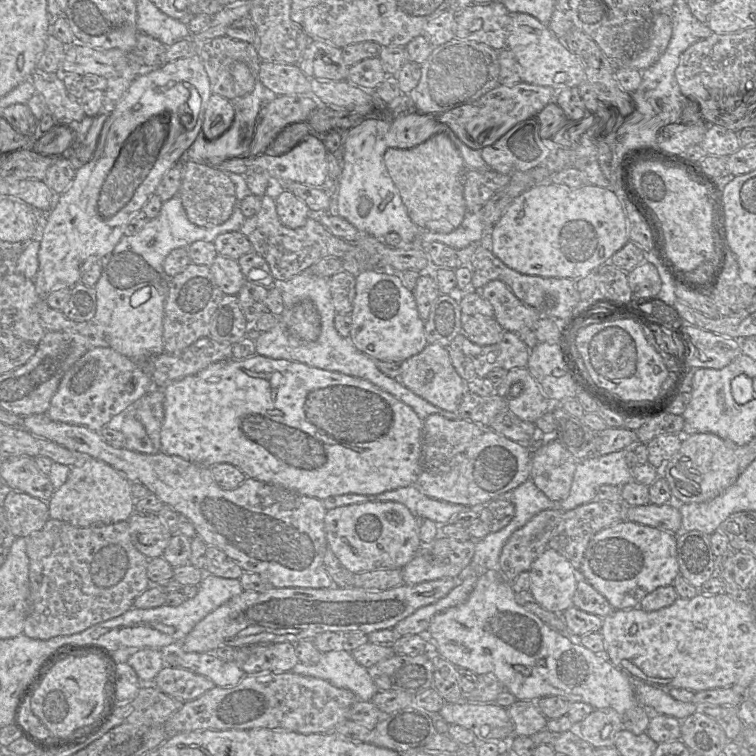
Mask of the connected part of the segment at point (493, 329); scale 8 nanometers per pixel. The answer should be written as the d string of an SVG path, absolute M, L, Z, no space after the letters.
M482 314L462 315L462 333L480 346L497 344L502 340L505 330L495 317Z

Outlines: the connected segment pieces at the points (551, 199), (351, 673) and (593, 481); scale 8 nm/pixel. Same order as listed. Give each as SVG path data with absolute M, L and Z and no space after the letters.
M553 182L533 186L511 203L492 228L492 252L496 257L521 274L546 278L579 280L608 263L629 241L628 220L622 202L612 190L593 184L580 188Z
M335 650L322 653L319 662L314 665L298 662L291 671L326 680L335 687L352 691L358 701L368 702L378 692L378 688L367 669L350 652Z
M627 449L579 460L568 496L557 505L564 511L595 500L601 485L622 487L631 482L632 473L626 464Z

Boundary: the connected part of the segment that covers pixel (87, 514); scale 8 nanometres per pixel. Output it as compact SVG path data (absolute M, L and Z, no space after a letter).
M84 457L70 469L66 482L47 501L49 517L76 527L88 527L127 521L135 512L131 482L103 461Z

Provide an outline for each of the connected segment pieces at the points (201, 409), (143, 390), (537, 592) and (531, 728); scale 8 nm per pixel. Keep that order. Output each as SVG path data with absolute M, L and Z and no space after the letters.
M255 354L237 360L216 362L200 372L169 383L163 389L164 418L161 426L161 451L176 455L201 466L212 467L229 463L240 469L246 477L266 484L280 486L301 495L324 500L344 494L378 495L398 488L415 485L420 474L420 451L423 435L423 420L407 404L368 380L327 371L296 361L272 359Z
M94 346L65 373L46 414L53 421L99 431L115 415L131 410L153 387L152 377L141 364L108 346Z
M547 548L531 565L530 592L539 605L554 613L563 613L574 606L573 597L580 579L572 564L557 551Z
M517 700L505 709L513 722L514 736L532 736L547 727L548 719L539 710L536 701Z

